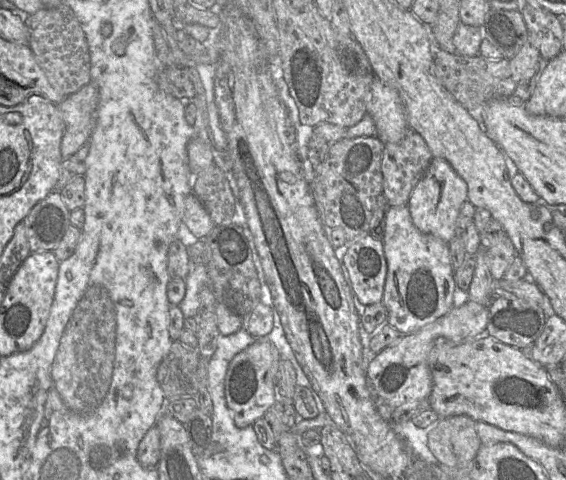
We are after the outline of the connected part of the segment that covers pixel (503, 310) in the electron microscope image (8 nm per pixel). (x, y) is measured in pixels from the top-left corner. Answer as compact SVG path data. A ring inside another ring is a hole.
M496 297L488 310L488 334L519 350L533 343L545 325L541 307L523 299Z

